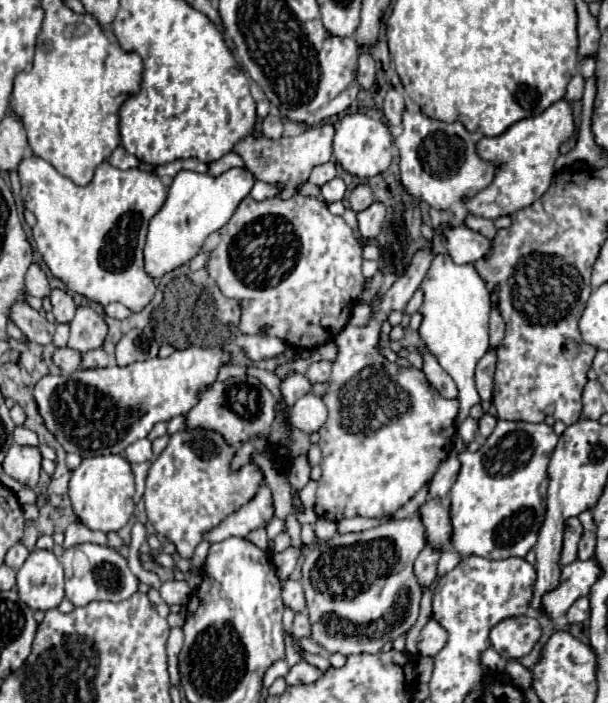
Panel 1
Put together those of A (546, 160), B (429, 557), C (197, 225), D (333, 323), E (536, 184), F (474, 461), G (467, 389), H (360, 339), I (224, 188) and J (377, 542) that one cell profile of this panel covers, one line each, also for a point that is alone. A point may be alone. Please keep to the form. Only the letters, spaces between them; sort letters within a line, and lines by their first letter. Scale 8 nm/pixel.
A E
B
C I
D
F
G
H
J

